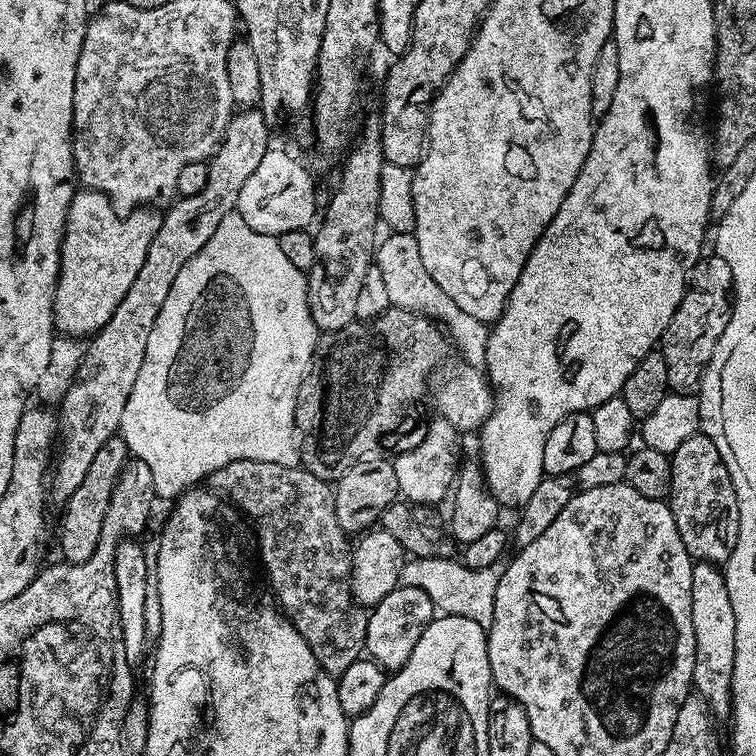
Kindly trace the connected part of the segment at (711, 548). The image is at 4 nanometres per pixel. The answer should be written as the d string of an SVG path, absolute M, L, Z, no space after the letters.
M697 434L686 438L686 442L678 446L678 450L672 453L670 459L672 489L666 503L672 509L678 534L682 534L686 550L693 561L717 566L727 564L730 554L736 550L740 511L730 470L726 470L726 462L722 462L718 446L714 446L708 436Z

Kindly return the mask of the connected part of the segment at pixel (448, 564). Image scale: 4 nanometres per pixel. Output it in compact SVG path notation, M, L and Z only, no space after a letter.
M413 557L405 561L399 576L399 585L417 586L426 591L433 607L445 615L470 618L485 630L493 622L494 594L497 593L507 568L505 561L500 561L490 567L474 571L463 561L457 559L418 559Z

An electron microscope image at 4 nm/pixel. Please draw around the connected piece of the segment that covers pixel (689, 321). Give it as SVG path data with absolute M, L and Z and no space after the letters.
M715 254L705 255L697 264L691 265L688 286L684 297L666 326L662 341L662 351L666 358L666 378L672 392L697 395L704 380L710 358L722 338L722 330L732 313L732 271L726 258Z

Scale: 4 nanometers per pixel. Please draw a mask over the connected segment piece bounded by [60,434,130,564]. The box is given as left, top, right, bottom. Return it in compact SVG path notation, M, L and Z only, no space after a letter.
M117 434L105 442L98 454L93 458L86 478L82 478L82 486L70 494L64 517L60 520L60 552L65 561L70 564L86 562L94 548L98 546L98 538L102 534L102 518L106 518L106 506L110 506L110 494L114 494L116 480L122 474L124 465L128 463L130 453L124 436Z

